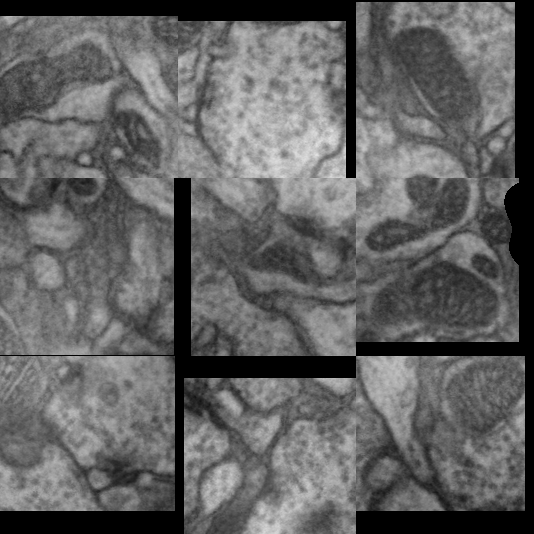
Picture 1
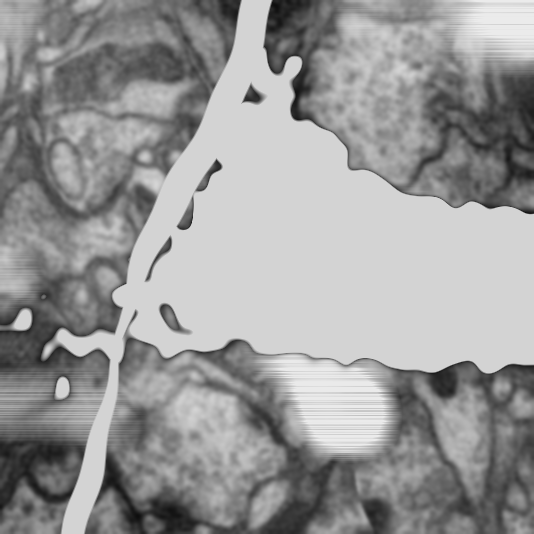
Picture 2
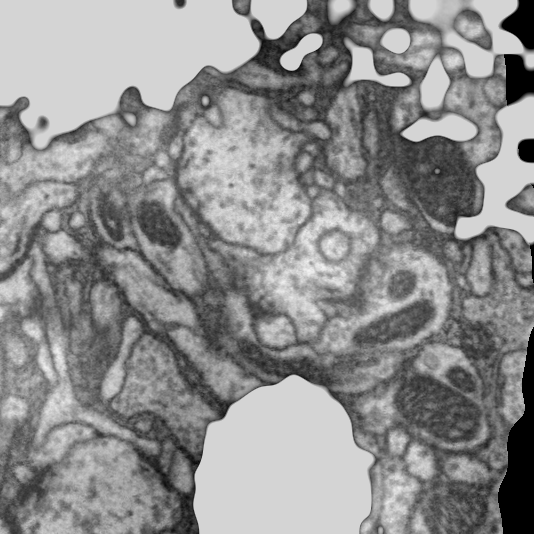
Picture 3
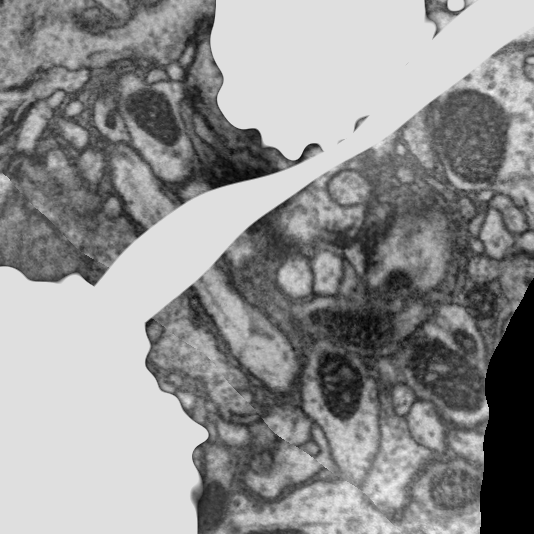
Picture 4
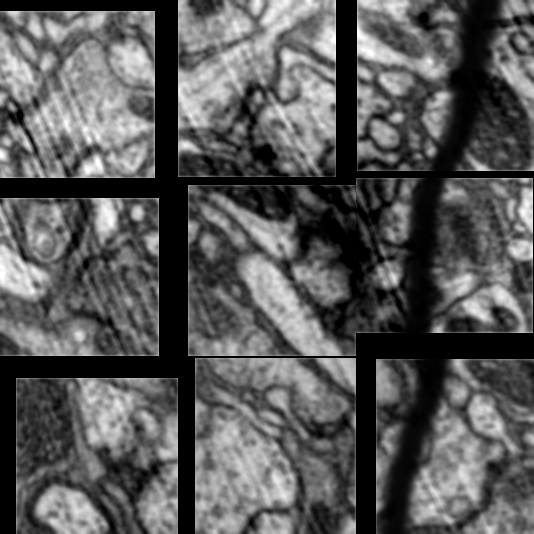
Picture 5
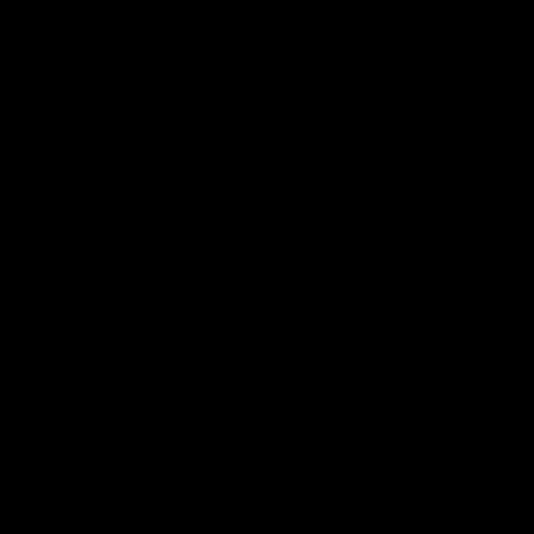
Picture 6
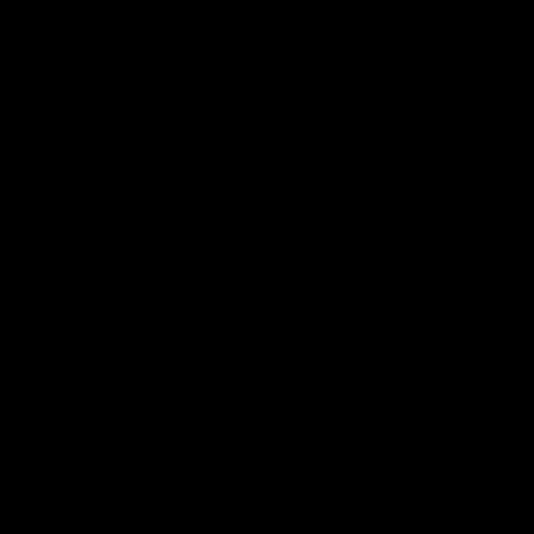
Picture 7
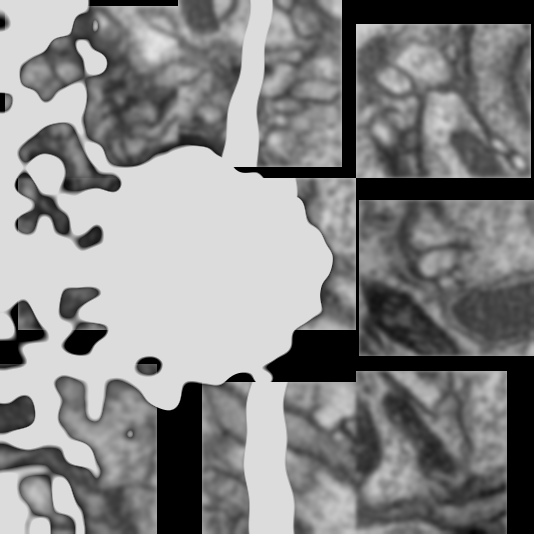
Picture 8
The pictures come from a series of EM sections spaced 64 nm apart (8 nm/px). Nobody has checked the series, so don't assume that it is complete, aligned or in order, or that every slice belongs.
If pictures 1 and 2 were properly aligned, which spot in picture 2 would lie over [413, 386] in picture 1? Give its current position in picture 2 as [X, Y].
[487, 442]

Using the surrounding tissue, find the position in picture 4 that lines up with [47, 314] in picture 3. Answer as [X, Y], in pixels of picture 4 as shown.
[27, 186]

